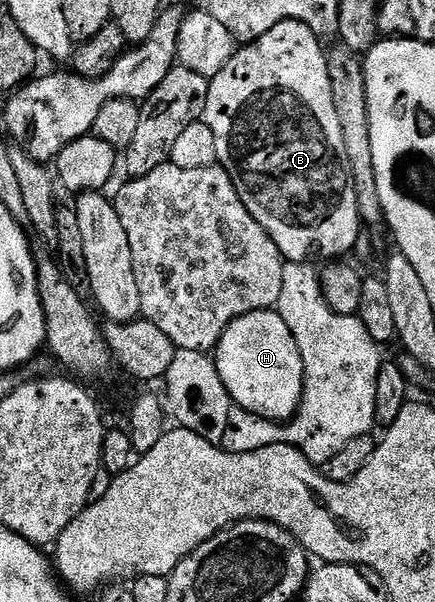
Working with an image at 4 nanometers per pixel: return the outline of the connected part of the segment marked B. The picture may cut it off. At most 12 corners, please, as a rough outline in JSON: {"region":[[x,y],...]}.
{"region":[[276,23],[204,121],[286,262],[341,259],[358,197],[327,51]]}

